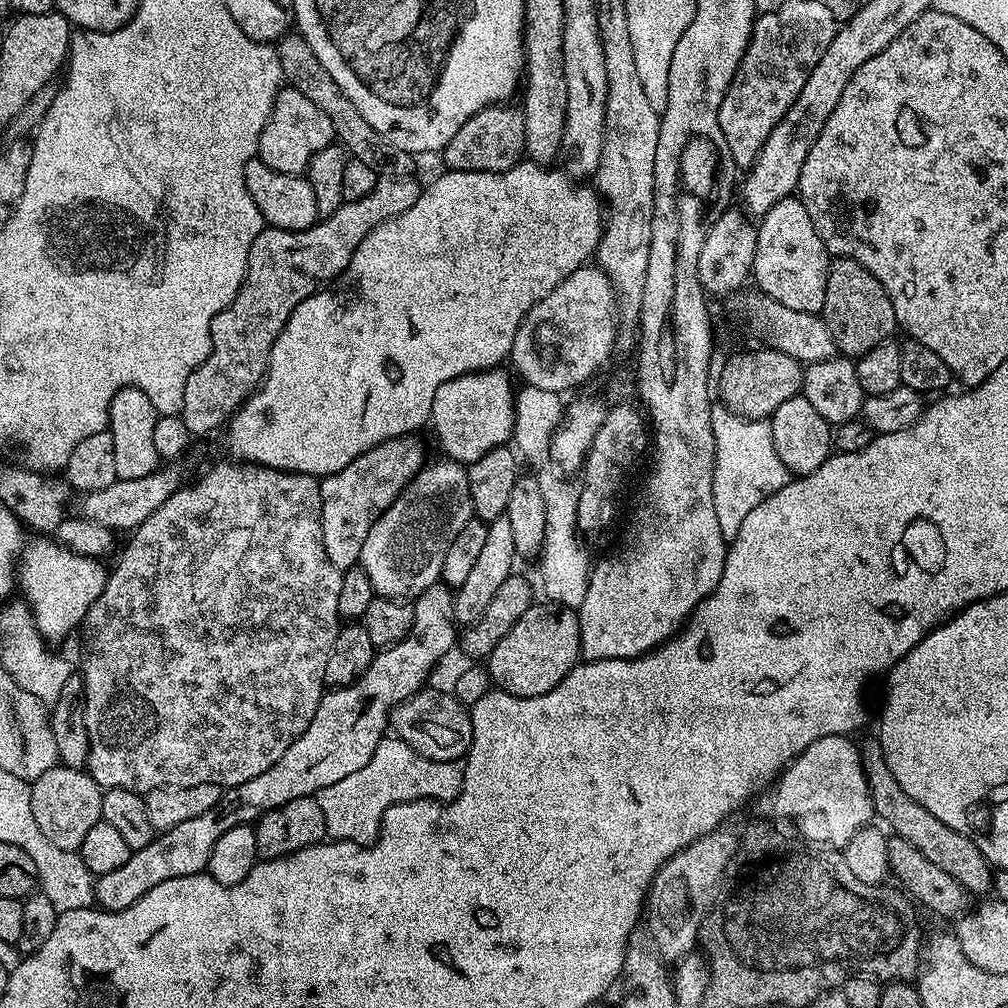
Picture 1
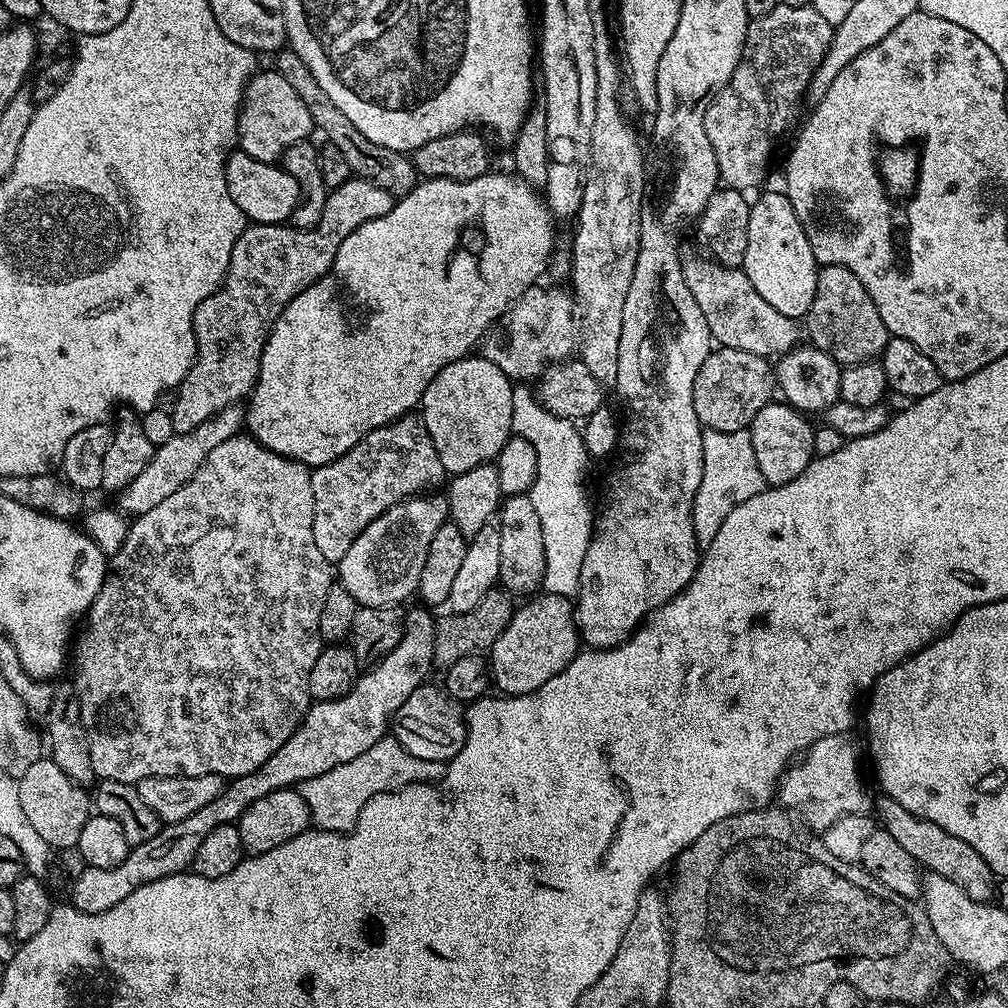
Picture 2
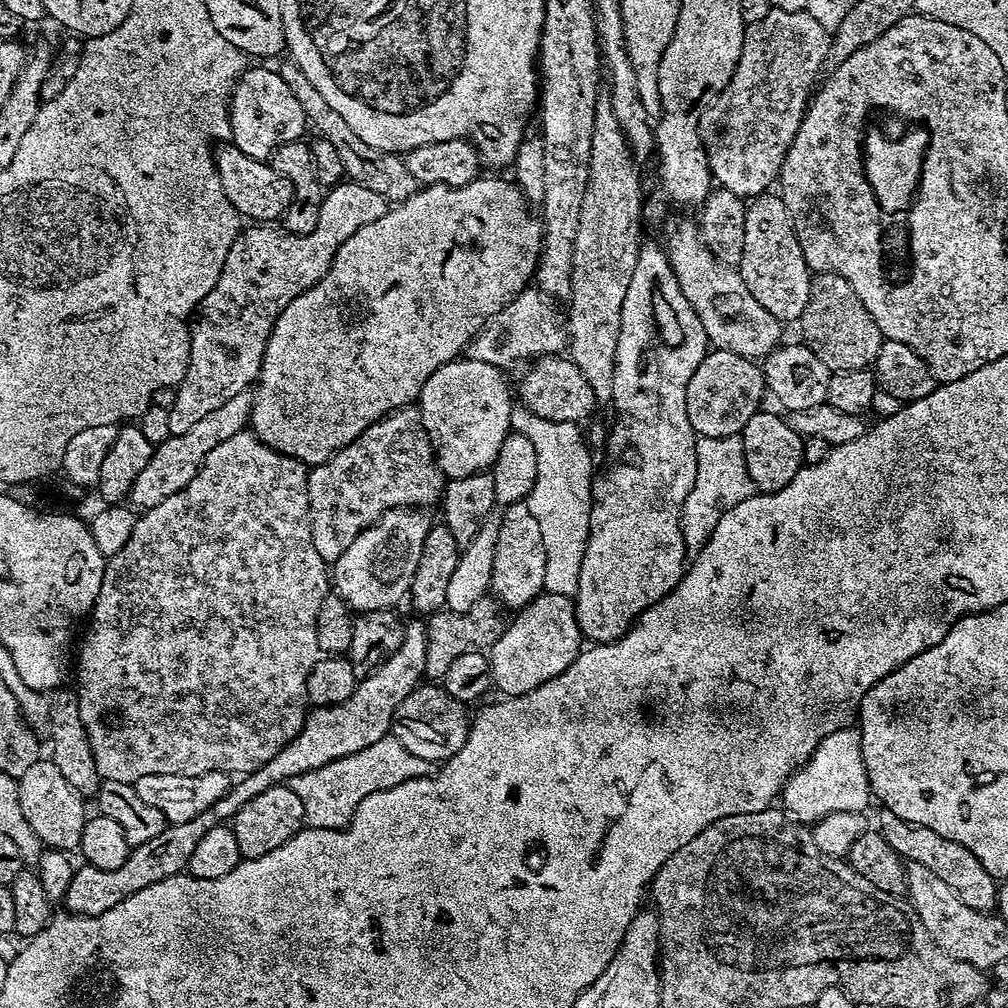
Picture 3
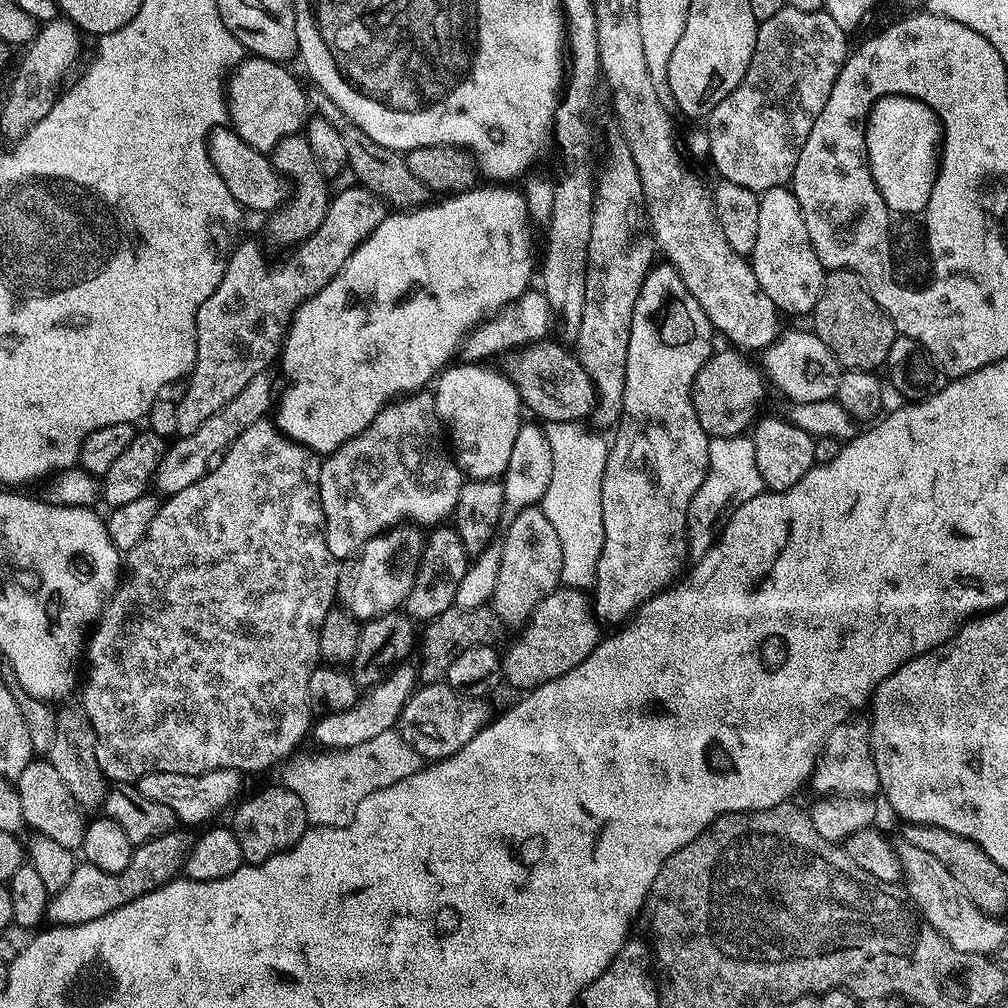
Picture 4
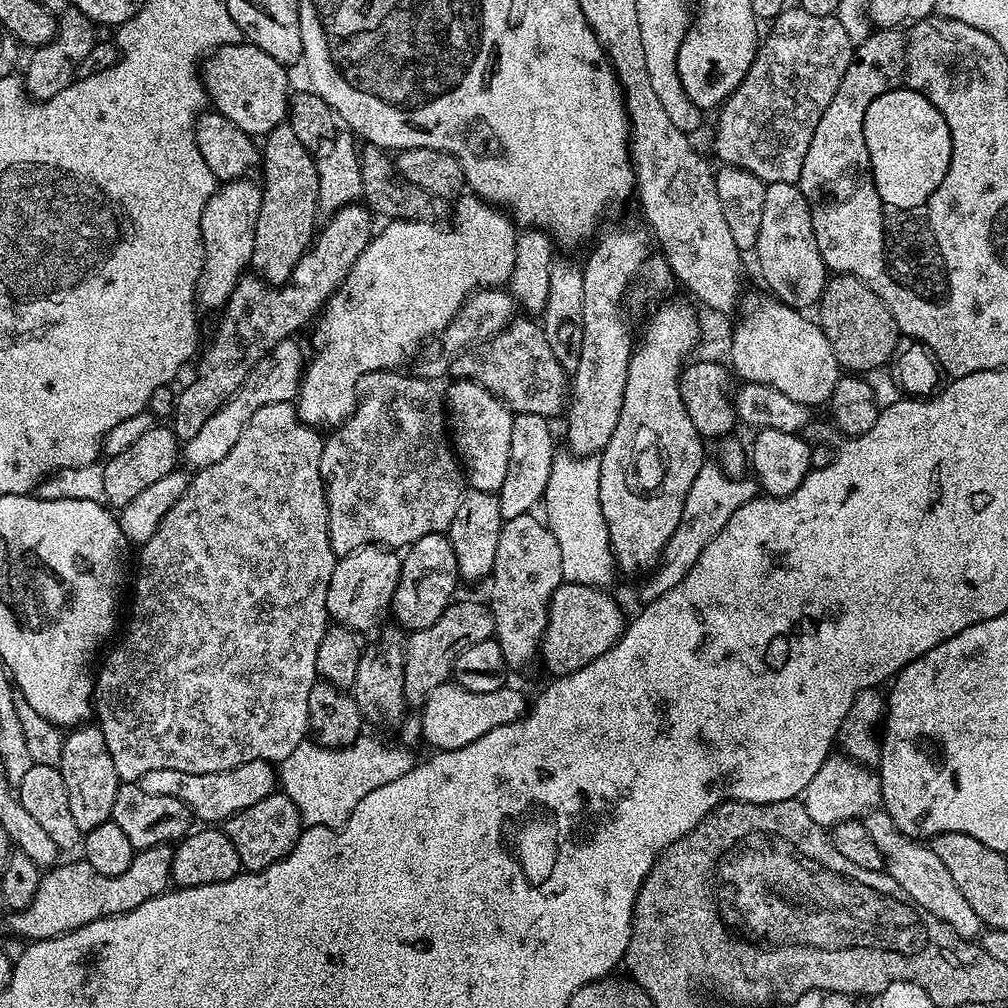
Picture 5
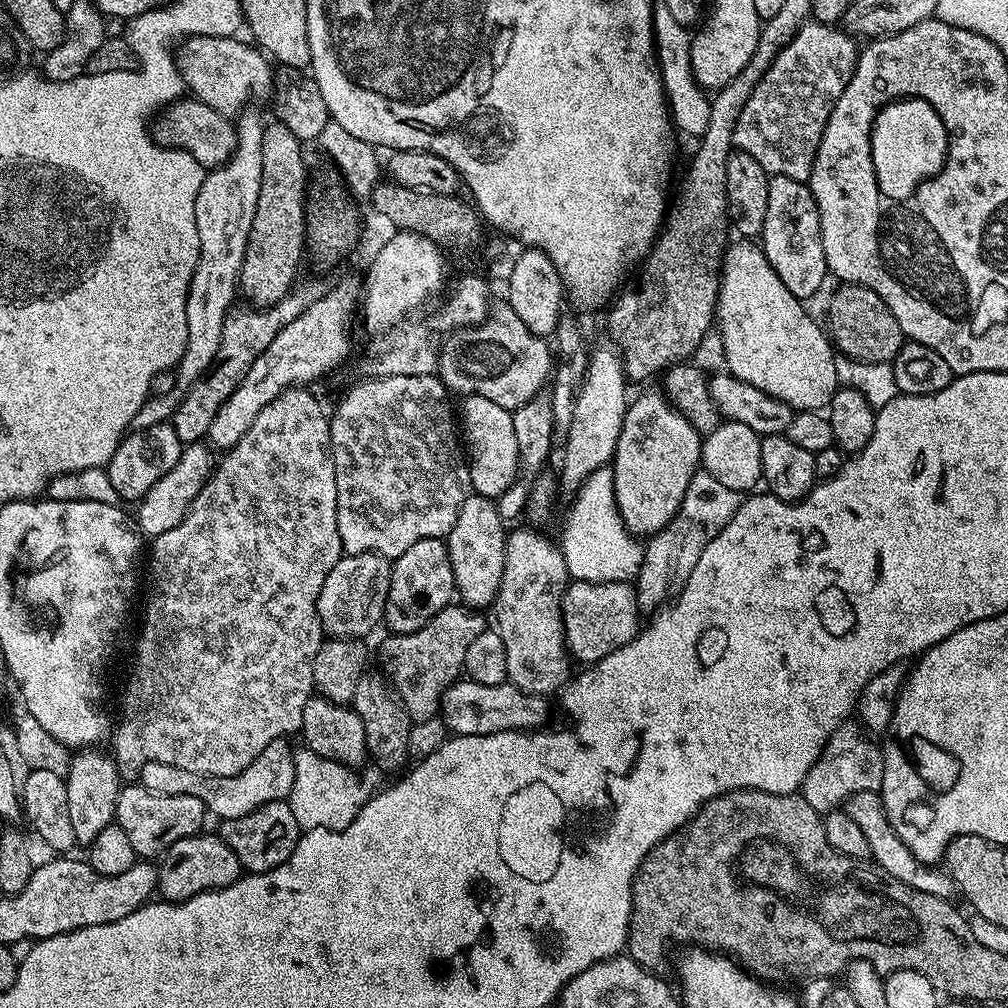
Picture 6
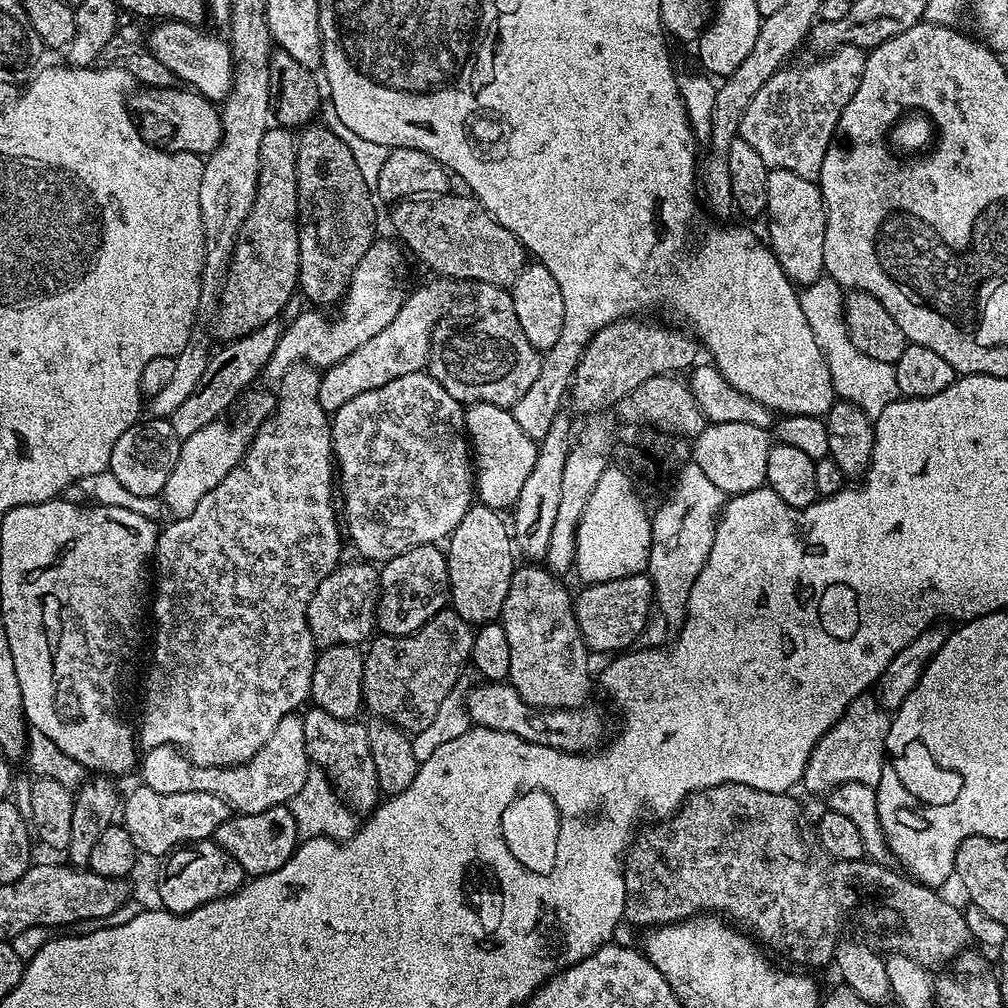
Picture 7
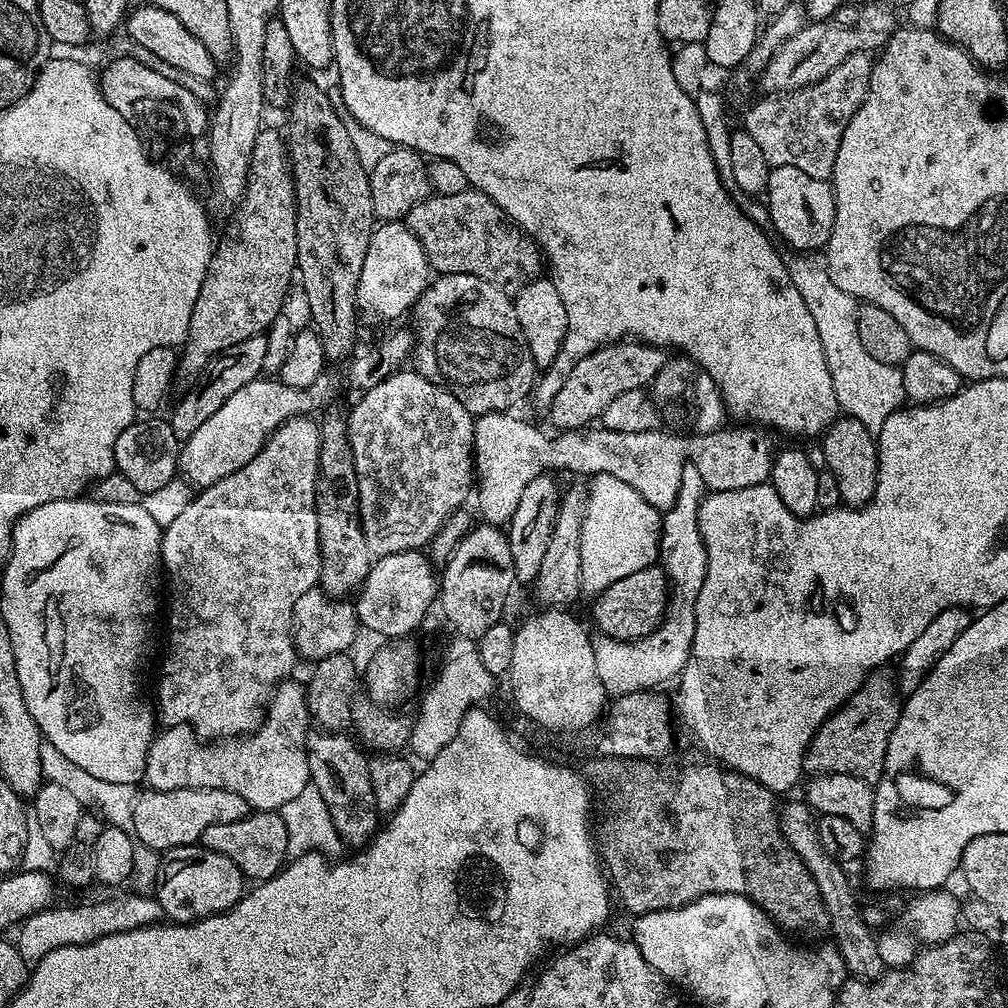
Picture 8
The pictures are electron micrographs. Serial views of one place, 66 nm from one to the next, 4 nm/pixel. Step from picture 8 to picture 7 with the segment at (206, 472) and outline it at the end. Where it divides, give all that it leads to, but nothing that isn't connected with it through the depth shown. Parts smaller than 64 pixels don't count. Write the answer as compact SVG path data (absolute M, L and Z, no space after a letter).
M251 391L248 394L250 396L243 399L246 420L232 424L219 419L202 426L197 433L190 434L188 439L181 441L178 458L161 492L163 505L167 513L169 510L171 517L179 518L192 514L201 498L218 486L218 482L222 482L226 474L244 459L257 427L276 409L277 397L273 393L271 395L268 392L256 391Z

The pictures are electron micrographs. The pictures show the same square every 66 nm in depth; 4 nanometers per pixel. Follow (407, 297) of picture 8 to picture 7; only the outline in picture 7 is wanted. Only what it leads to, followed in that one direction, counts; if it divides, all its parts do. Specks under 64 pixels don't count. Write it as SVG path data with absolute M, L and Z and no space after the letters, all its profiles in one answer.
M377 238L372 241L370 250L362 254L362 262L354 270L354 274L348 283L348 290L343 300L338 305L336 317L331 320L323 316L323 311L304 312L292 320L289 328L285 327L278 338L278 346L274 346L274 352L266 362L262 371L263 379L279 382L282 374L290 370L295 364L315 364L317 368L325 370L332 365L342 362L346 354L354 354L362 342L374 338L381 330L390 326L394 314L404 304L405 289L400 289L400 280L396 277L396 267L400 264L400 252L402 248L395 239L383 240Z

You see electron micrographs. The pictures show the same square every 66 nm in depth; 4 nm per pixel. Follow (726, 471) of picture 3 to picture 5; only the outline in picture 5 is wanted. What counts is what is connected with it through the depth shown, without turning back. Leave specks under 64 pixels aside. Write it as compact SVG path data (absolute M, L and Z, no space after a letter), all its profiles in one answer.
M704 463L702 470L698 470L698 478L694 478L694 486L690 486L690 494L686 494L678 530L670 534L670 542L666 542L658 563L647 573L648 581L640 588L641 601L656 600L662 594L666 594L666 590L674 590L674 586L678 586L678 582L686 578L690 566L698 562L698 554L702 554L702 550L706 550L708 543L720 533L722 526L730 522L734 510L756 499L757 485L751 479L746 479L729 476L719 463Z

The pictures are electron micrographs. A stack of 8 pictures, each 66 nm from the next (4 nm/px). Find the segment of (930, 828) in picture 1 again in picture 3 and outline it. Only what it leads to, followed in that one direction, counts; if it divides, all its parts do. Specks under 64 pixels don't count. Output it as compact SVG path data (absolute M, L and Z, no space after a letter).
M889 810L883 814L885 815L884 821L878 824L878 831L886 838L886 842L890 842L892 849L901 858L910 862L917 860L924 866L930 866L930 870L934 870L934 874L938 874L938 878L942 878L942 882L949 884L960 895L962 902L966 902L966 906L979 912L989 913L997 907L997 877L988 872L979 858L970 850L966 850L966 846L962 846L950 838L942 838L942 834L921 824L911 824Z

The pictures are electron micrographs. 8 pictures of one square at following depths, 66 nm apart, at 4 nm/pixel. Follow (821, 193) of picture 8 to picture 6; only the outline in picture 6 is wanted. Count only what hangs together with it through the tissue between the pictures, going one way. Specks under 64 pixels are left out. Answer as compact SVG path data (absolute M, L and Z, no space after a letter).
M773 176L768 181L770 198L766 202L766 222L762 233L762 247L770 266L782 278L782 286L790 290L790 294L797 296L801 302L807 301L807 296L812 296L824 284L824 279L829 279L830 273L826 266L826 254L822 250L822 226L818 206L814 202L814 194L807 183L785 176Z

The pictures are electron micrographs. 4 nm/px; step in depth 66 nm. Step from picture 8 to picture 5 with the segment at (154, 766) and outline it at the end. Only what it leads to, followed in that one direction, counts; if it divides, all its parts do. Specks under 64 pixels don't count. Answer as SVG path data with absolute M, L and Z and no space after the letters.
M251 760L231 768L228 772L210 774L186 774L182 770L150 770L138 781L146 794L158 794L166 798L178 798L200 822L223 822L235 812L262 802L270 793L277 791L278 772L267 760Z

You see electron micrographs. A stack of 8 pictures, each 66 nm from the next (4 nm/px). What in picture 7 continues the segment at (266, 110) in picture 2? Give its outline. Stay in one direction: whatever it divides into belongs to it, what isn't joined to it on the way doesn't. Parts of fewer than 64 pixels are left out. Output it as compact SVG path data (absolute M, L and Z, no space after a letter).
M161 19L146 39L146 47L154 58L170 70L181 85L198 92L207 100L222 102L232 85L232 49L216 36L207 36L195 24L183 24L181 20Z

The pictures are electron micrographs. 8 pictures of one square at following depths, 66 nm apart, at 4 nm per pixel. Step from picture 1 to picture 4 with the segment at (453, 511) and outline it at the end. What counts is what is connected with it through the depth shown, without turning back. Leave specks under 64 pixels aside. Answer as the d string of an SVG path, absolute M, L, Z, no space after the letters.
M393 526L375 536L360 548L355 558L341 563L338 568L336 594L339 603L360 622L395 612L403 605L414 586L416 571L426 543L416 526Z

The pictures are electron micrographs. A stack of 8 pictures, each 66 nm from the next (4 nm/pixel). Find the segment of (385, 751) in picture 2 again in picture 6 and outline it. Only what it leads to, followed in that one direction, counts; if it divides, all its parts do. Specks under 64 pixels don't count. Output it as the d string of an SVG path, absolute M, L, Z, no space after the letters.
M300 746L292 752L294 778L287 789L286 799L290 810L294 810L294 818L298 818L298 826L302 830L325 828L341 832L360 812L360 807L371 800L377 791L381 773L375 767L368 766L359 776L355 767L339 764L336 760L322 758L322 754L314 754L306 746Z

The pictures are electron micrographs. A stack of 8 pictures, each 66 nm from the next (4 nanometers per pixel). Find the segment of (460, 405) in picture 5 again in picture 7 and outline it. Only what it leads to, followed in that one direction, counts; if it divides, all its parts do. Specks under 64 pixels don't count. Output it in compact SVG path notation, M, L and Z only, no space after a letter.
M493 404L467 405L464 420L471 459L474 461L474 492L479 503L497 510L511 509L518 494L522 494L522 486L530 470L534 470L537 441L522 432L522 426L514 422L509 409Z

